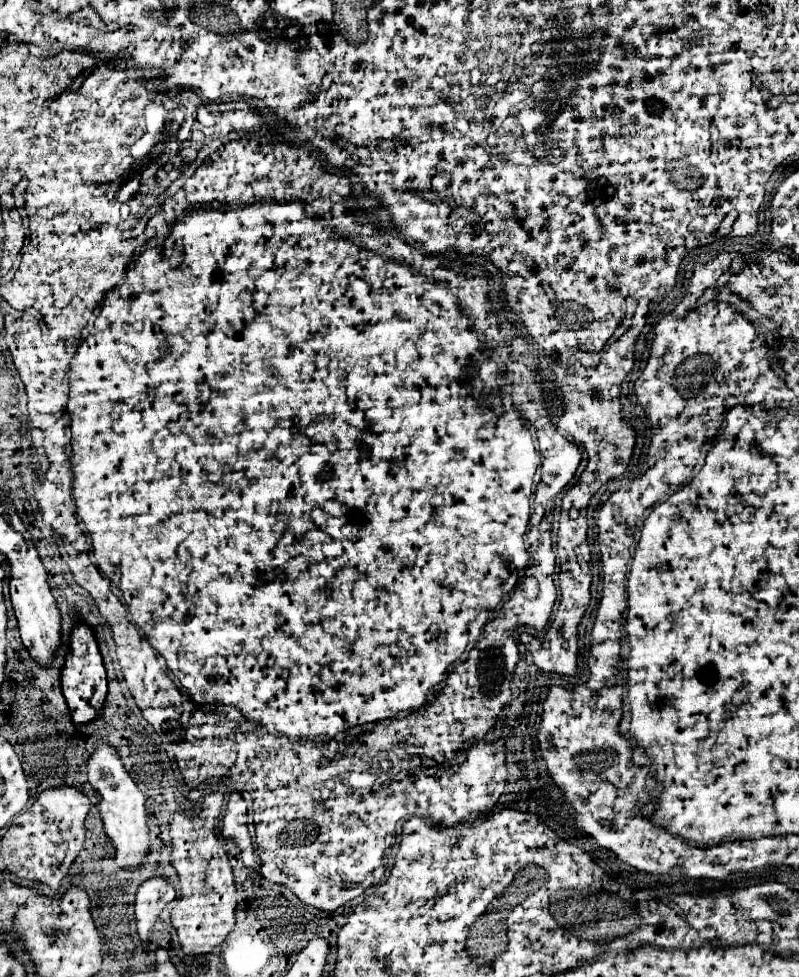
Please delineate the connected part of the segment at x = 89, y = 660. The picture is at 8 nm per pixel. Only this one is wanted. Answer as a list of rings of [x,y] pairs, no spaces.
[[[77,623],[71,633],[69,655],[65,659],[61,683],[63,683],[63,695],[71,709],[71,719],[75,723],[75,727],[87,725],[103,713],[103,703],[107,697],[107,675],[105,675],[105,667],[103,667],[103,659],[101,659],[99,647],[97,647],[95,633],[85,623]]]

